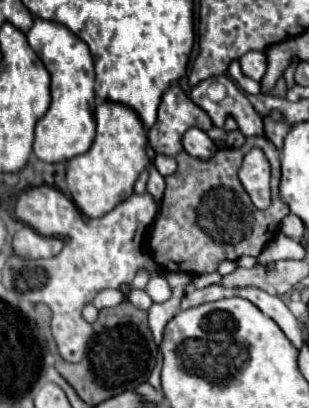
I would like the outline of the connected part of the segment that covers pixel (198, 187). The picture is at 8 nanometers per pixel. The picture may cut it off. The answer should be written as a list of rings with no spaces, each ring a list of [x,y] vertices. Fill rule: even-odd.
[[[265,136],[247,138],[243,148],[223,148],[211,160],[199,160],[179,152],[177,172],[165,178],[165,196],[151,232],[151,252],[159,266],[191,274],[215,272],[221,260],[239,260],[241,256],[259,256],[261,250],[279,232],[281,220],[289,214],[287,204],[273,196],[267,210],[257,210],[243,190],[237,172],[243,156],[253,146],[273,146]]]

